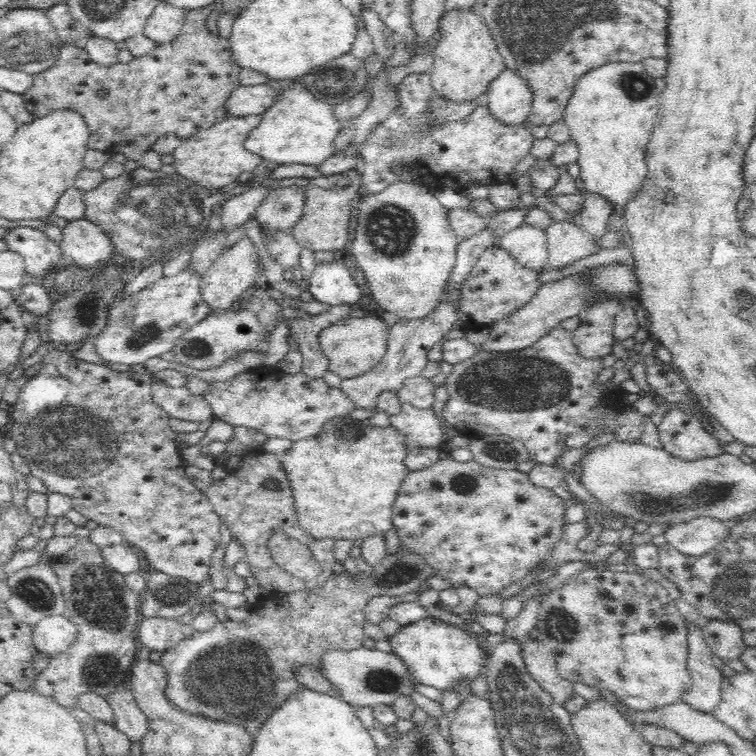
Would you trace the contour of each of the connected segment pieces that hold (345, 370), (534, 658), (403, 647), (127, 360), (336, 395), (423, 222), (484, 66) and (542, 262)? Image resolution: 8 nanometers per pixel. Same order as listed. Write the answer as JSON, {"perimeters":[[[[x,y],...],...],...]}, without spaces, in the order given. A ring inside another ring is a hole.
{"perimeters":[[[[374,316],[348,317],[338,320],[319,334],[319,347],[329,360],[329,370],[340,378],[354,378],[372,370],[387,348],[389,327],[383,319]]],[[[539,639],[522,641],[522,657],[531,678],[553,697],[553,702],[563,706],[575,694],[573,683],[561,678],[550,649]]],[[[428,616],[401,627],[389,637],[391,651],[408,667],[412,679],[438,690],[450,690],[463,681],[473,681],[487,665],[488,656],[480,642],[464,628]]],[[[188,266],[177,275],[162,277],[112,306],[107,327],[96,338],[92,338],[100,358],[110,364],[139,368],[146,360],[172,351],[176,341],[185,332],[212,312],[201,298],[201,276]]],[[[261,366],[258,369],[244,371],[229,381],[210,382],[210,390],[203,397],[213,409],[213,416],[234,426],[254,428],[269,438],[289,439],[299,442],[320,433],[329,421],[344,421],[356,408],[356,403],[344,395],[338,387],[330,387],[323,378],[310,378],[302,372],[284,374],[276,366]]],[[[394,182],[382,192],[364,195],[358,199],[359,208],[355,224],[355,238],[351,250],[357,265],[378,304],[386,311],[393,312],[398,318],[416,320],[424,318],[436,310],[445,295],[445,286],[456,264],[457,246],[460,238],[456,236],[448,222],[448,210],[438,202],[432,187],[423,182]],[[394,238],[398,250],[394,250]]],[[[472,7],[445,12],[439,22],[441,38],[433,50],[431,83],[436,93],[450,101],[478,99],[486,94],[490,83],[502,71],[505,63],[499,54],[496,41],[484,18],[472,11]]],[[[522,223],[500,238],[498,246],[506,249],[520,265],[534,271],[546,267],[549,252],[546,246],[546,231]]]]}

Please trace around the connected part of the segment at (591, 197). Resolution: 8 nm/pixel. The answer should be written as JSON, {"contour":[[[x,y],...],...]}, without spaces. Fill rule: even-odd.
{"contour":[[[580,190],[579,194],[584,197],[582,209],[568,220],[589,232],[595,242],[599,243],[601,236],[608,231],[608,220],[612,216],[613,207],[602,195],[588,193],[587,190]]]}

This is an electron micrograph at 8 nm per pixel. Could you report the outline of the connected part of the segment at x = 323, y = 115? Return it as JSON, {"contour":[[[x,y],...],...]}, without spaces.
{"contour":[[[293,79],[293,80],[269,80],[269,82],[266,85],[270,85],[272,89],[276,89],[278,91],[278,96],[276,96],[276,102],[262,114],[262,120],[260,120],[260,124],[246,136],[246,140],[244,140],[244,147],[246,147],[246,150],[248,152],[257,154],[258,156],[261,156],[263,160],[273,165],[274,163],[278,163],[280,165],[286,165],[286,164],[306,164],[308,166],[320,166],[324,160],[328,160],[330,156],[333,156],[335,154],[334,152],[334,140],[336,140],[336,136],[338,136],[338,132],[340,132],[341,124],[340,121],[335,117],[334,109],[331,104],[328,104],[328,102],[324,102],[323,100],[320,100],[319,98],[316,98],[300,81]]]}

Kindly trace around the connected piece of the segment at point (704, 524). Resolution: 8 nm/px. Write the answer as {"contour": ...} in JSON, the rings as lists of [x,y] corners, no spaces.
{"contour":[[[707,516],[692,518],[690,522],[680,522],[665,528],[665,537],[668,543],[681,554],[688,556],[702,556],[716,548],[724,538],[728,538],[731,528],[736,521],[742,520],[739,516],[732,520],[716,520]]]}

